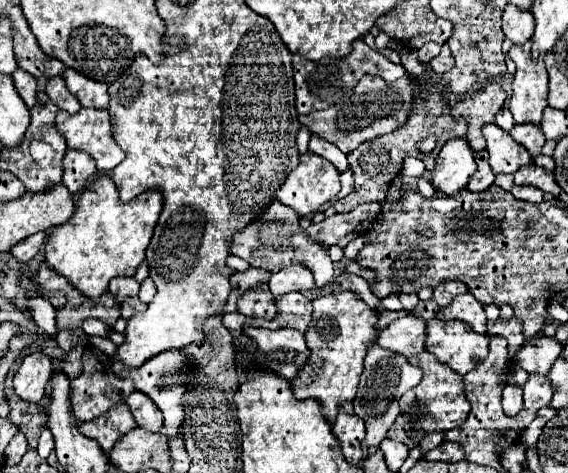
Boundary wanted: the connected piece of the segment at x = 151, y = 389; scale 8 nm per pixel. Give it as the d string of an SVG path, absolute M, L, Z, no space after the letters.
M163 351L159 355L155 355L153 359L149 359L147 363L143 363L143 367L139 369L129 369L129 367L123 367L121 363L115 363L113 361L113 373L119 375L121 379L131 379L135 383L135 389L149 395L153 399L153 403L161 409L163 417L165 417L165 423L167 423L167 429L163 429L163 433L167 437L175 437L175 431L179 427L179 423L183 423L183 395L187 393L187 387L189 387L189 371L195 367L195 363L183 355L183 351Z

